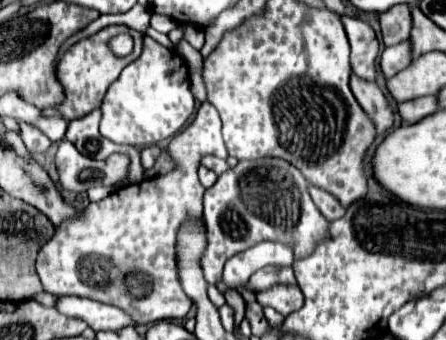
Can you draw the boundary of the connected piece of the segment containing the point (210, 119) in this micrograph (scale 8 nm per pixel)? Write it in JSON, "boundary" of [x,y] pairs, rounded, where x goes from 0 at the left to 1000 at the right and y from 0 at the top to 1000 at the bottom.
{"boundary":[[[453,303],[439,326],[435,356],[390,397],[377,426],[386,468],[395,474],[395,497],[377,515],[323,526],[314,538],[296,538],[242,574],[220,597],[202,597],[184,632],[166,650],[143,650],[126,668],[121,697],[90,732],[81,797],[90,826],[108,862],[121,868],[170,868],[170,874],[202,874],[242,897],[260,897],[287,926],[300,932],[305,950],[350,950],[363,938],[408,938],[430,909],[430,885],[413,868],[399,809],[399,756],[395,756],[395,703],[399,674],[422,644],[453,638],[453,574],[457,550],[444,538],[444,491],[453,462],[484,456],[507,462],[507,432],[493,391],[493,338],[471,303]]]}

